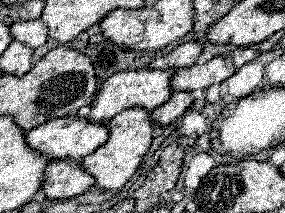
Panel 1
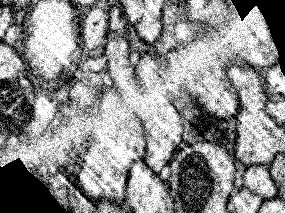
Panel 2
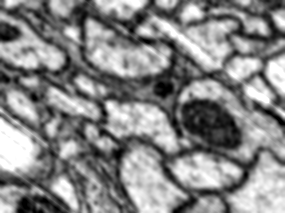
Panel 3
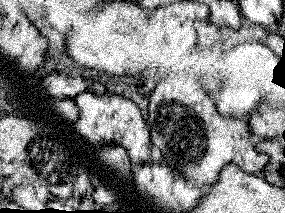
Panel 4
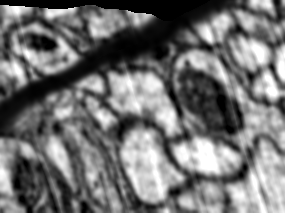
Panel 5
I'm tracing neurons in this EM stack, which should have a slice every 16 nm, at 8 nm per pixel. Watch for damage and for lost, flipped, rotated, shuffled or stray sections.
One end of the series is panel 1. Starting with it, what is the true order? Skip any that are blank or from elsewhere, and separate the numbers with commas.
1, 2, 3, 5, 4

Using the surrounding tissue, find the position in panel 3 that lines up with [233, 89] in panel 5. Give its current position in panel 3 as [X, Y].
[229, 103]

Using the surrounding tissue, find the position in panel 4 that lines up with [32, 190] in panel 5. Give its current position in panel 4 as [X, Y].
[43, 155]

